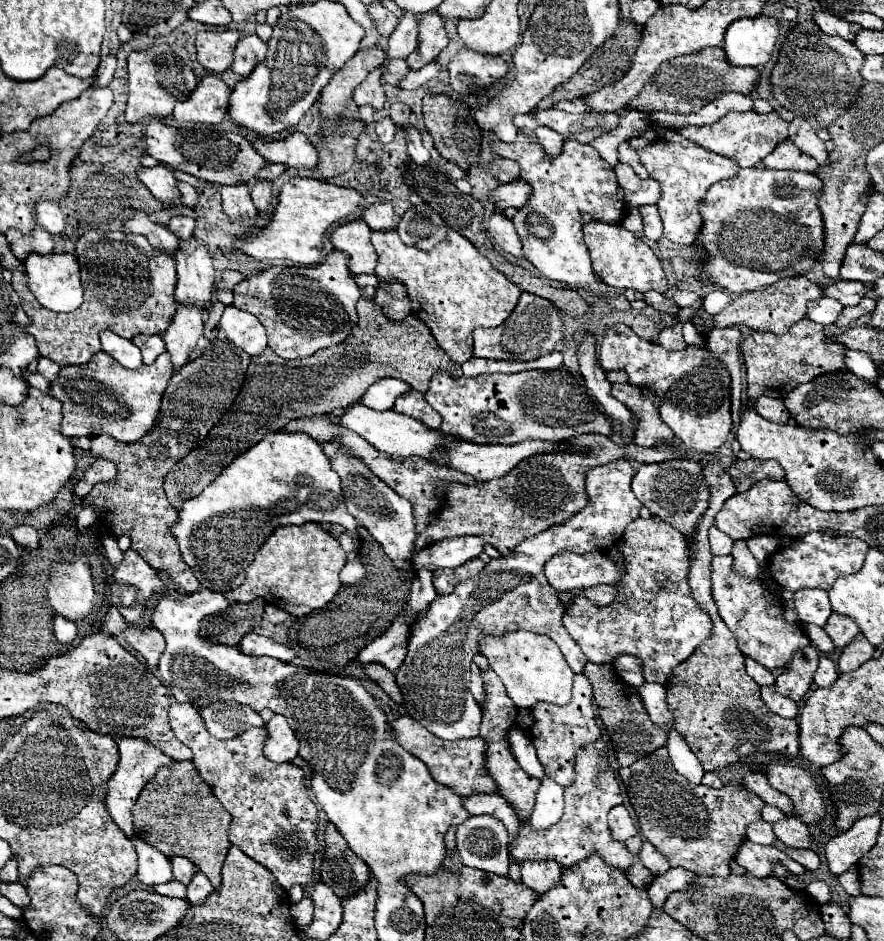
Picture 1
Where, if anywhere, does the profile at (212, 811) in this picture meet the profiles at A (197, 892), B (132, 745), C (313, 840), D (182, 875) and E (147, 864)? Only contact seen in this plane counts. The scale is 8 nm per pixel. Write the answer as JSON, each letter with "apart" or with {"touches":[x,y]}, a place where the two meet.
{"A":{"touches":[209,880]},"B":{"touches":[139,795]},"C":{"touches":[216,797]},"D":{"touches":[189,860]},"E":{"touches":[153,846]}}

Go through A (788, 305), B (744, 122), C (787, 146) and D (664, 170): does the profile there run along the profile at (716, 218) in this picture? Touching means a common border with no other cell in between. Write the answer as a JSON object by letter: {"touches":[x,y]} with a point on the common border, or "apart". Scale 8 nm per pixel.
{"A":{"touches":[771,284]},"B":{"touches":[751,166]},"C":{"touches":[787,169]},"D":{"touches":[705,195]}}

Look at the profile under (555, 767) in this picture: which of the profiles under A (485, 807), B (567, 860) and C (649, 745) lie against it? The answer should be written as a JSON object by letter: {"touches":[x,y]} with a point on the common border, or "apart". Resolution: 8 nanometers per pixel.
{"A":"apart","B":{"touches":[575,761]},"C":{"touches":[592,692]}}

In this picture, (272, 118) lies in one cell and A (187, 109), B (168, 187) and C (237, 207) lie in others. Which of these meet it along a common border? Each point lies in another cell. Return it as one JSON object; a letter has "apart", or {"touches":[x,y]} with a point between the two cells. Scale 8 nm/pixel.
{"A":{"touches":[228,102]},"B":"apart","C":"apart"}

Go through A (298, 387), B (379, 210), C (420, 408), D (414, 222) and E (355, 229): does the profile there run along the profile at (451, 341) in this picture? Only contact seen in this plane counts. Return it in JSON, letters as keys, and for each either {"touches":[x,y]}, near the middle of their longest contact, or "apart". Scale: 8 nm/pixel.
{"A":{"touches":[435,339]},"B":{"touches":[383,231]},"C":"apart","D":{"touches":[420,248]},"E":{"touches":[375,252]}}

